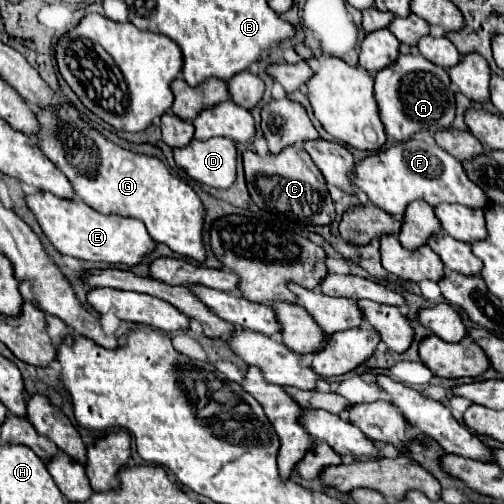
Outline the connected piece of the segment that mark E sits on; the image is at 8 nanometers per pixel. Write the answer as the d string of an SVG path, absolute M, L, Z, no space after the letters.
M48 191L30 193L24 197L28 209L34 213L38 225L42 227L48 241L62 253L86 261L106 261L112 265L124 263L128 267L140 263L140 259L154 249L146 227L138 219L120 217L120 215L102 215L88 207L84 201L62 199Z

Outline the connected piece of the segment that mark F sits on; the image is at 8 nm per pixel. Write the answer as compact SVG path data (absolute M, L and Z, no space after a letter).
M412 137L386 151L380 149L376 153L370 153L364 161L356 163L354 179L354 183L376 207L388 211L400 221L404 219L404 209L416 199L422 199L432 207L440 203L460 203L472 209L486 209L490 205L484 189L474 185L474 181L464 173L462 163L422 137Z

